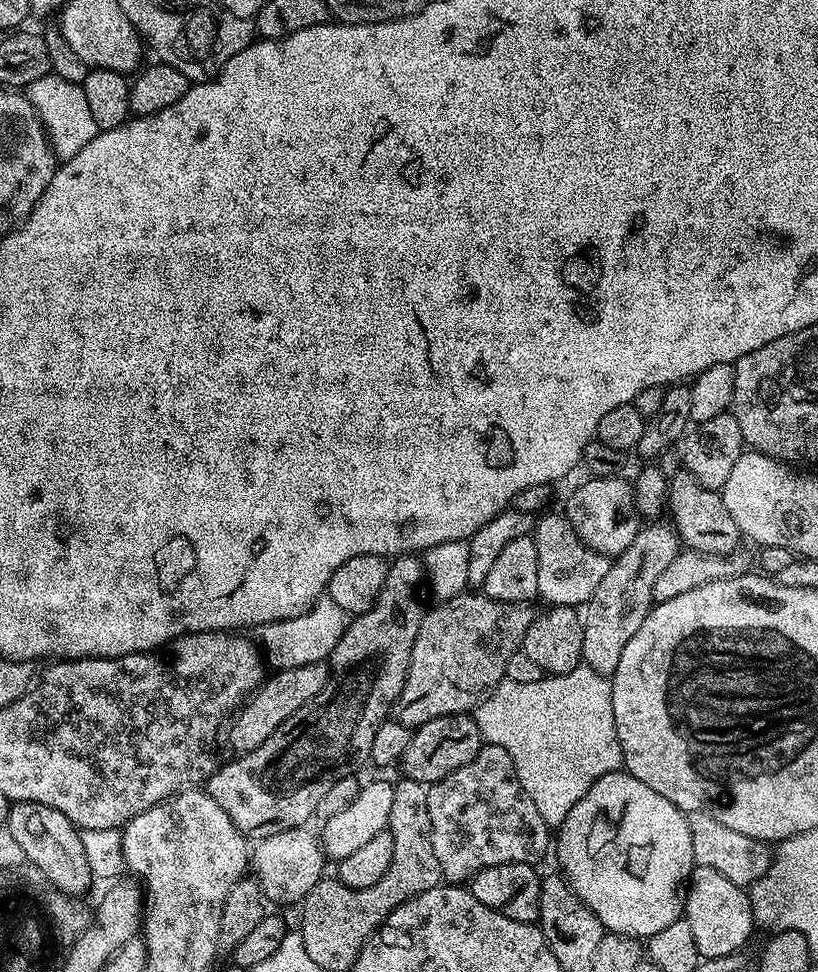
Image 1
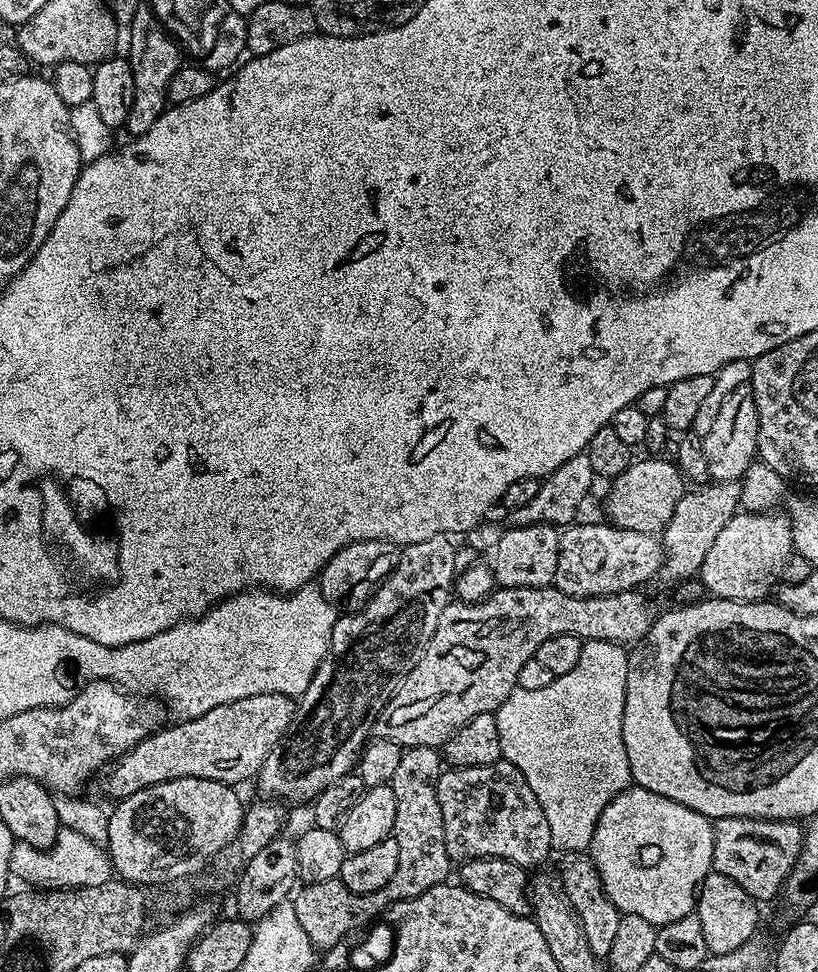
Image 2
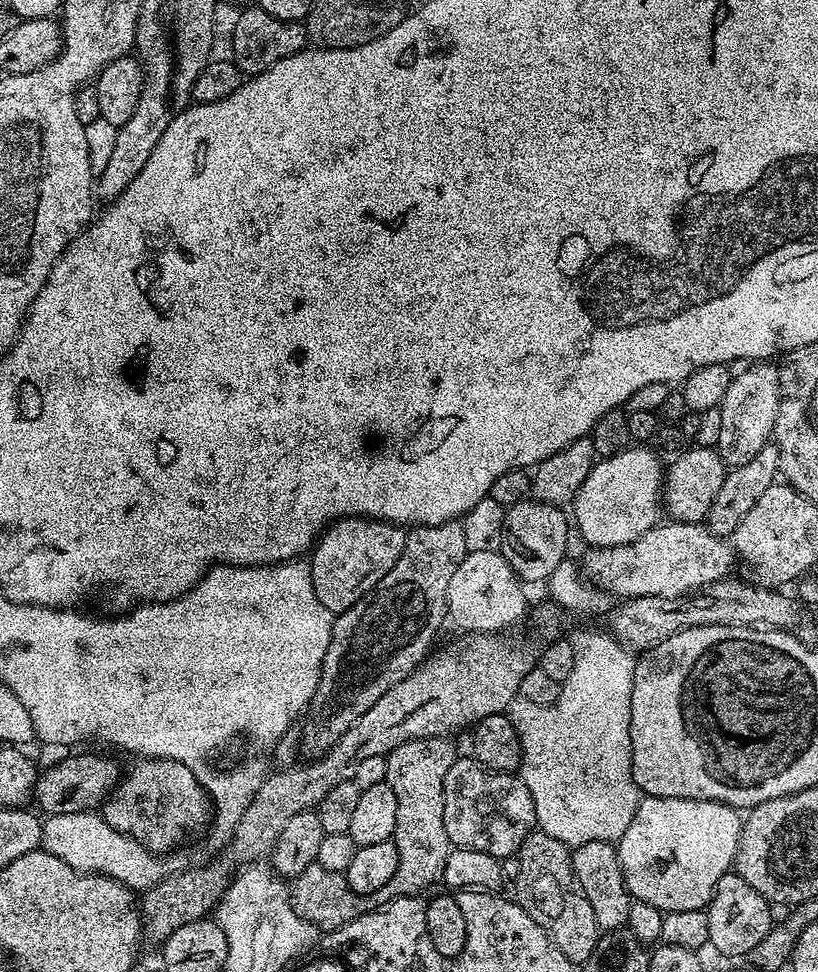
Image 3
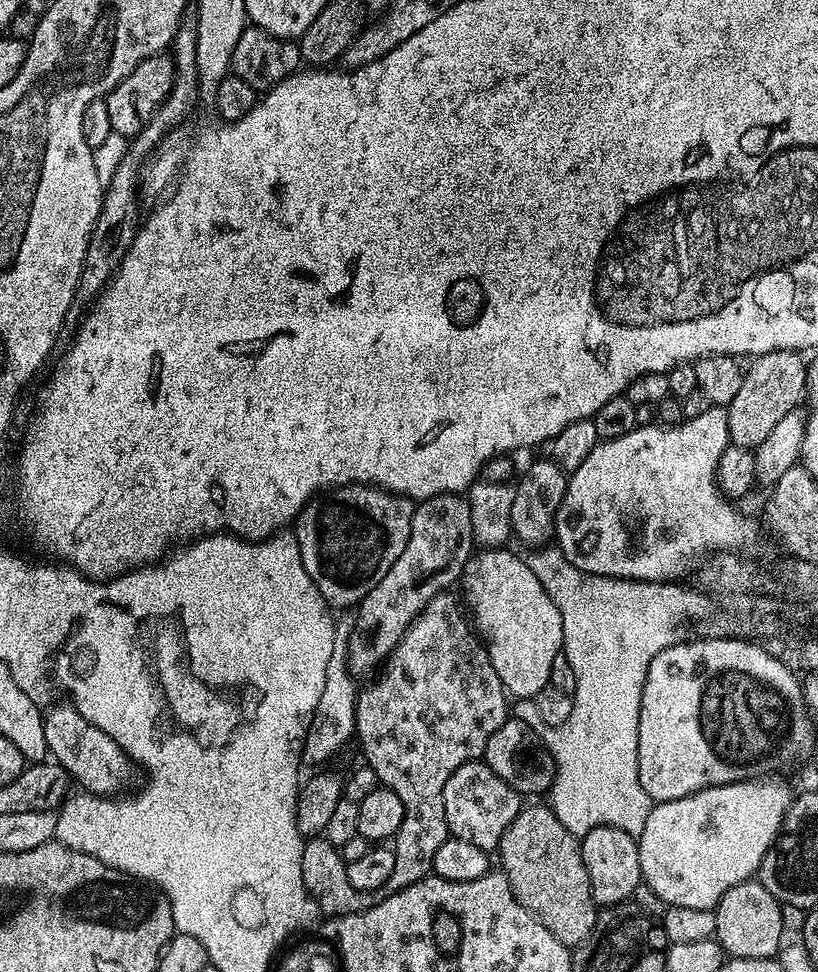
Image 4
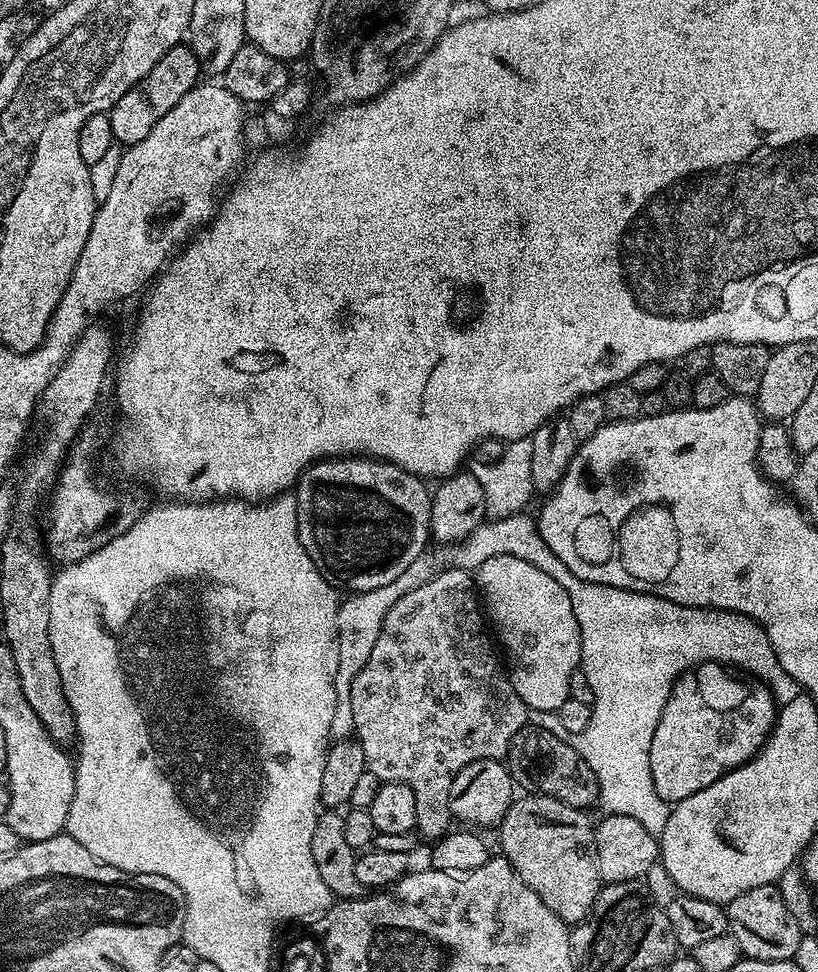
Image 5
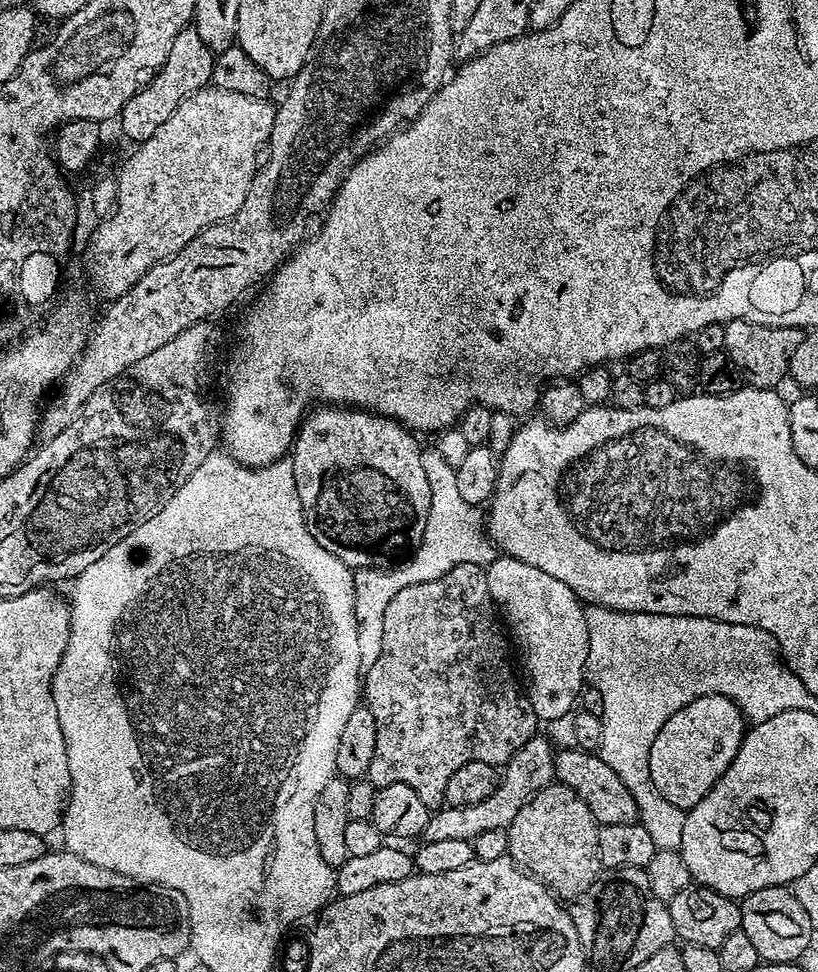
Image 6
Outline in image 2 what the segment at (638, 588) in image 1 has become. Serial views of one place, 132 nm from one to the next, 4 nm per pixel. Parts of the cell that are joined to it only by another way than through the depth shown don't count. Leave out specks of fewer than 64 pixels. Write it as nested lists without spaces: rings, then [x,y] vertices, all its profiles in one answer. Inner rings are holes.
[[[740,480],[701,483],[685,491],[662,533],[664,562],[660,566],[659,579],[664,579],[668,584],[688,580],[691,576],[693,579],[699,573],[702,562],[706,562],[706,554],[710,554],[714,538],[718,538],[722,526],[736,516],[740,507]]]

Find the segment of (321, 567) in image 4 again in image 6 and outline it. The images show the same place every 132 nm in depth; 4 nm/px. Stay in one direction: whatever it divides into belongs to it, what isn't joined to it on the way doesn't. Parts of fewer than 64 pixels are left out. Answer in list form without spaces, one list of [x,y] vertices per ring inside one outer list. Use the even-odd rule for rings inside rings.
[[[316,406],[300,421],[300,429],[296,432],[296,439],[293,440],[290,449],[290,459],[294,466],[294,486],[298,486],[298,502],[302,502],[302,510],[304,511],[306,526],[310,530],[310,534],[314,534],[314,538],[318,538],[318,543],[321,544],[325,550],[330,550],[330,554],[334,554],[334,558],[342,558],[342,562],[346,562],[348,568],[353,570],[359,570],[361,568],[384,568],[415,552],[416,547],[422,542],[422,534],[426,530],[426,514],[430,514],[430,482],[426,482],[426,469],[422,467],[422,444],[419,444],[415,439],[419,440],[409,429],[405,428],[403,424],[399,424],[399,422],[392,419],[392,417],[378,416],[374,412],[351,406]]]

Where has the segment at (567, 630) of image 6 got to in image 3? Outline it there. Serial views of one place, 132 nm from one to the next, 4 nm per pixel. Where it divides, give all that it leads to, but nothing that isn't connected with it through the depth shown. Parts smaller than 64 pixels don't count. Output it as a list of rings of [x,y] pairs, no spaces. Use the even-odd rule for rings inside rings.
[[[479,551],[477,553],[468,553],[464,561],[458,566],[458,570],[454,570],[454,574],[450,578],[450,586],[446,590],[446,598],[448,599],[448,615],[447,619],[452,620],[460,627],[461,633],[470,632],[489,632],[491,634],[500,634],[511,624],[516,624],[524,616],[524,611],[528,608],[528,600],[524,597],[526,591],[525,585],[520,577],[514,574],[514,570],[506,562],[506,558],[501,556],[499,551]]]

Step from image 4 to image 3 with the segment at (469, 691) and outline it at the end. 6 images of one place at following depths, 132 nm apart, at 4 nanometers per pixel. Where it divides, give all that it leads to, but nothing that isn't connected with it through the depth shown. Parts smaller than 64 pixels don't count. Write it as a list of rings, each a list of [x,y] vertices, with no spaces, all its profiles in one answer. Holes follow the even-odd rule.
[[[431,736],[425,740],[411,740],[402,742],[386,757],[385,781],[394,790],[398,798],[398,822],[396,823],[396,849],[398,850],[398,870],[394,870],[394,878],[382,886],[374,894],[358,894],[350,890],[347,886],[336,888],[337,873],[326,870],[320,864],[311,864],[302,870],[302,874],[295,877],[290,884],[290,895],[292,897],[292,909],[299,914],[306,922],[310,922],[315,928],[320,929],[321,933],[333,932],[336,928],[346,926],[354,918],[358,918],[367,912],[373,912],[375,908],[381,908],[384,904],[389,904],[391,900],[396,900],[400,896],[416,896],[419,892],[427,892],[433,887],[432,883],[437,883],[442,874],[442,866],[446,866],[446,858],[450,851],[450,845],[446,838],[446,826],[442,818],[444,809],[444,779],[446,770],[454,766],[458,758],[458,752],[452,745],[451,739],[442,736]]]

